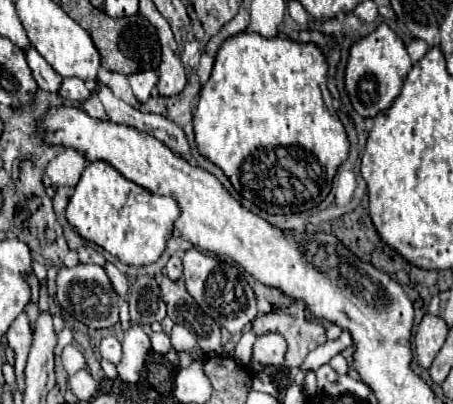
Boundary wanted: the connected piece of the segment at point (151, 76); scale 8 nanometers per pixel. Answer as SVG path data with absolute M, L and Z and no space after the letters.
M139 71L129 75L129 83L133 89L133 95L137 97L137 101L147 101L147 97L151 95L151 89L157 83L157 71Z

